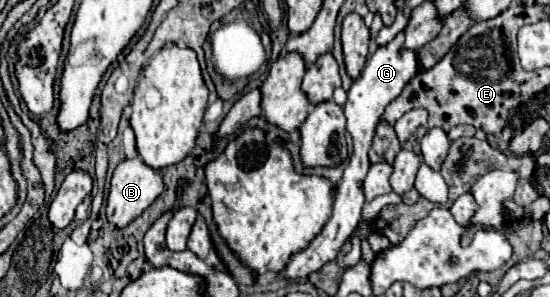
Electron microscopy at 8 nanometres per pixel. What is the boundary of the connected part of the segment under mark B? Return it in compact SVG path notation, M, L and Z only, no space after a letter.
M126 158L122 160L110 180L110 194L108 194L108 202L106 202L106 214L108 220L116 226L116 228L124 228L128 226L136 216L140 216L160 194L164 192L164 182L158 170L152 170L150 166L144 164L142 158Z

